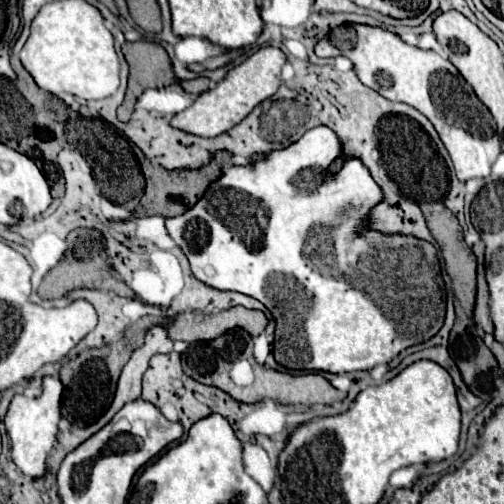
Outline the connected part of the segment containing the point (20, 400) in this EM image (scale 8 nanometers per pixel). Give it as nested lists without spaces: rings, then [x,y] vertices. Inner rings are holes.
[[[46,377],[44,379],[44,391],[36,399],[28,399],[24,395],[16,395],[10,403],[8,415],[6,415],[6,429],[8,437],[12,441],[12,461],[16,467],[32,477],[44,477],[46,473],[46,457],[50,449],[56,443],[56,433],[58,433],[58,421],[60,421],[60,399],[62,399],[64,385],[56,377]]]

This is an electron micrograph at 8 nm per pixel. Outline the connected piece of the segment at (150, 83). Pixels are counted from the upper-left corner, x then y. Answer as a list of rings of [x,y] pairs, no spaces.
[[[152,41],[124,43],[122,53],[130,65],[128,93],[132,93],[134,97],[140,97],[144,89],[160,87],[162,83],[166,83],[166,79],[168,85],[174,81],[168,53],[158,43]]]

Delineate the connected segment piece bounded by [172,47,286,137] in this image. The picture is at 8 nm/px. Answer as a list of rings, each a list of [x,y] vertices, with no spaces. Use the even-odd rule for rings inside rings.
[[[262,47],[252,57],[248,57],[242,65],[228,71],[226,79],[220,81],[210,91],[202,93],[192,107],[172,117],[172,125],[186,133],[198,137],[216,137],[238,125],[258,103],[272,97],[280,87],[280,71],[286,63],[286,55],[278,47]]]

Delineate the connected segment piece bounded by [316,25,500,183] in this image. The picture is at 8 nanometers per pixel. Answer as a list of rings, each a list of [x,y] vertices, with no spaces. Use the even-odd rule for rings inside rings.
[[[342,25],[334,29],[322,41],[318,41],[316,55],[336,57],[338,49],[354,63],[356,75],[366,87],[374,89],[390,101],[408,103],[428,117],[456,167],[456,177],[462,183],[474,177],[484,179],[490,175],[490,169],[500,155],[496,121],[448,59],[434,51],[410,47],[396,33],[370,25]]]

